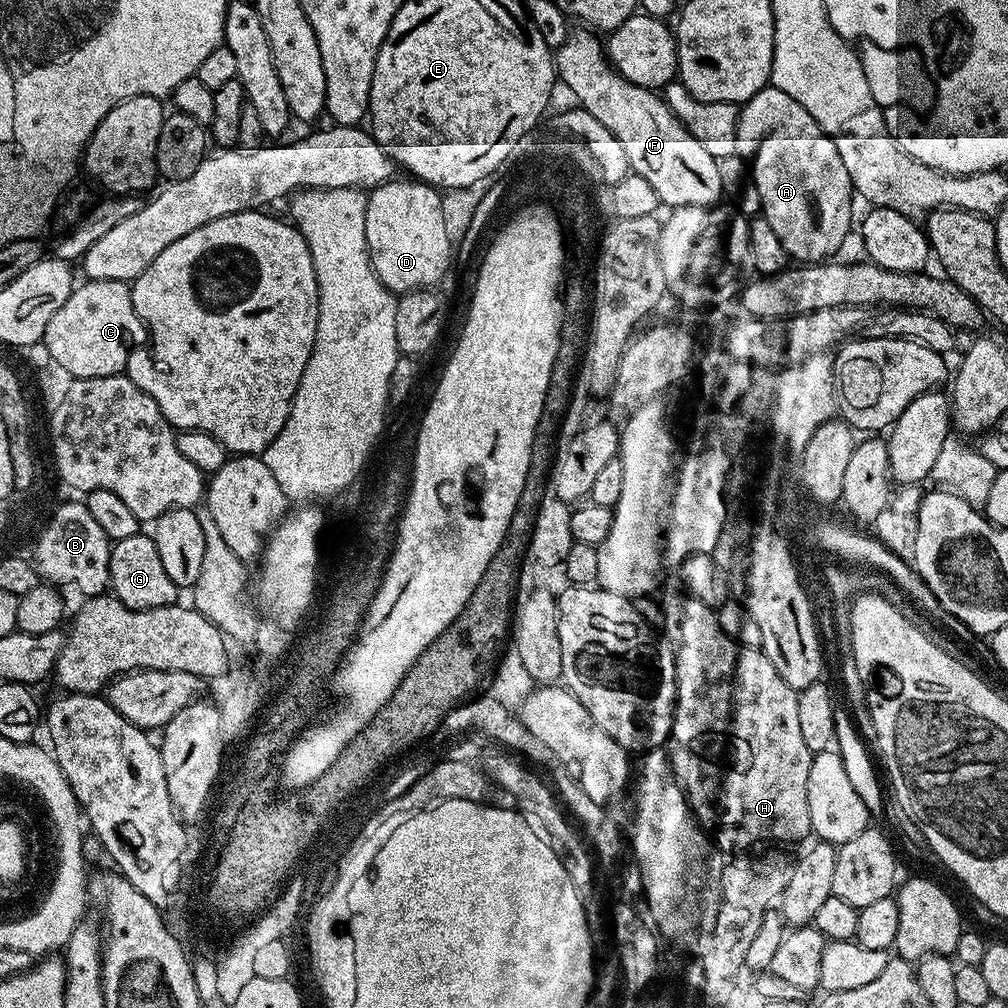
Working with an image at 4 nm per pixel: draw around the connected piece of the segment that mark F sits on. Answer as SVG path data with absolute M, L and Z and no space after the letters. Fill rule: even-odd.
M569 31L564 39L564 45L555 49L554 63L562 84L564 80L565 86L580 99L577 100L579 107L594 114L594 118L598 118L598 122L602 122L602 126L606 126L606 130L610 130L610 134L618 138L622 150L626 152L629 169L635 175L646 178L650 186L654 186L661 205L669 209L682 206L713 207L719 201L716 199L721 199L722 196L722 182L718 178L718 161L706 151L702 142L698 142L698 138L694 138L694 134L690 134L690 130L686 130L686 126L671 112L659 91L631 84L612 67L606 55L605 45L595 36L597 33L592 32Z

